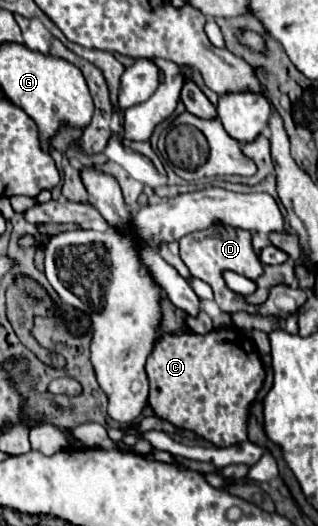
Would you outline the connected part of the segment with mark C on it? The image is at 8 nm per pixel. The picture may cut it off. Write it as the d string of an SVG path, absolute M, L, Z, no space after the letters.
M237 326L207 334L161 334L147 356L149 406L153 412L185 430L193 430L219 448L247 440L247 418L265 382L265 368L251 338Z

